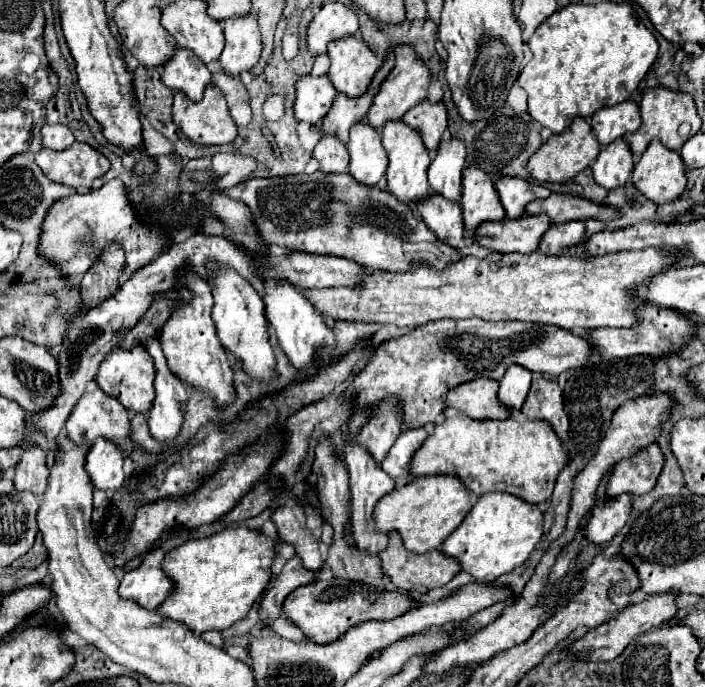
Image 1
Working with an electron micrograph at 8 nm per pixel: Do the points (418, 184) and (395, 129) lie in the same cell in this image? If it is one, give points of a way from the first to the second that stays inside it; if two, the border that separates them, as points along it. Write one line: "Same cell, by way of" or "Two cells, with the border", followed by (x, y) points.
Same cell, by way of (402, 135)

